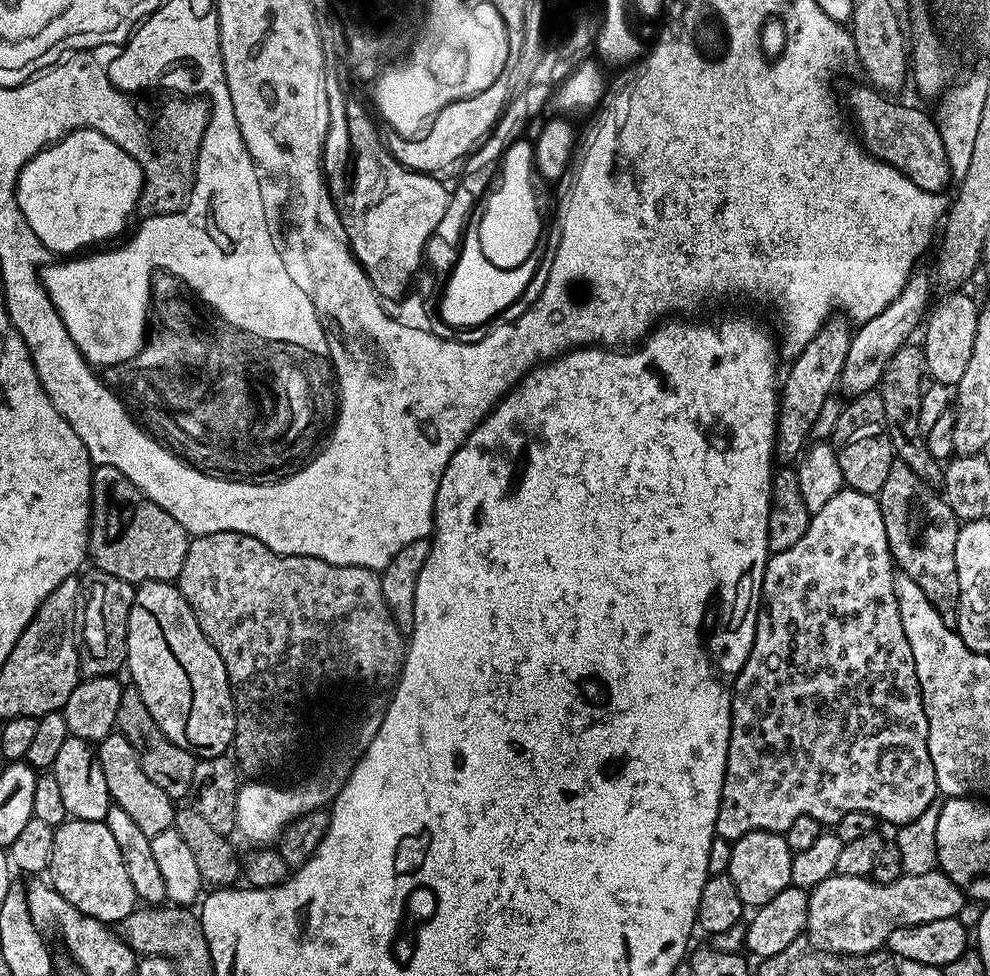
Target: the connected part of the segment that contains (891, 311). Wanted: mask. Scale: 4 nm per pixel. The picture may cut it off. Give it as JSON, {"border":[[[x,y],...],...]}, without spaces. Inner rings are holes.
{"border":[[[914,274],[908,279],[902,294],[882,314],[863,321],[853,331],[850,350],[846,354],[846,366],[842,366],[840,371],[839,387],[842,392],[844,388],[843,395],[845,397],[863,398],[866,393],[879,389],[880,380],[884,376],[890,358],[894,358],[894,354],[909,343],[911,336],[908,335],[916,327],[919,329],[925,323],[926,313],[929,311],[928,299],[932,296],[932,288],[928,285],[927,278],[920,275]]]}

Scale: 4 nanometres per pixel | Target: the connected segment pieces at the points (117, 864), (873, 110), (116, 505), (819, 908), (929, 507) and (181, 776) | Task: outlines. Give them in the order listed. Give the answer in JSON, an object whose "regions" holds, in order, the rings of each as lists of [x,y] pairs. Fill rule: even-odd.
{"regions":[[[[73,820],[54,828],[54,848],[46,873],[53,890],[84,916],[115,925],[136,911],[138,899],[118,845],[103,820]]],[[[862,82],[849,90],[846,108],[856,115],[855,131],[860,143],[871,156],[877,156],[879,160],[894,166],[902,175],[910,178],[914,186],[927,192],[943,193],[943,188],[953,177],[935,119],[929,113],[927,116],[920,108],[911,108],[908,104],[895,104],[892,100],[895,99]]],[[[97,464],[92,470],[92,522],[88,529],[88,555],[91,563],[96,563],[95,567],[99,571],[106,574],[114,574],[114,578],[122,578],[126,582],[130,582],[133,586],[139,586],[150,582],[151,580],[166,580],[176,582],[180,579],[180,571],[182,570],[182,562],[186,562],[186,550],[190,533],[182,526],[182,522],[178,522],[178,518],[174,518],[170,514],[166,514],[166,510],[162,510],[162,506],[158,506],[154,502],[150,502],[150,498],[143,496],[136,489],[134,482],[130,482],[130,478],[126,478],[126,474],[122,474],[122,470],[114,470],[114,466],[109,464]]],[[[939,870],[913,876],[905,874],[885,884],[866,876],[833,874],[808,892],[806,932],[816,939],[813,940],[815,947],[823,951],[857,956],[883,949],[890,934],[899,928],[959,917],[964,903],[964,891]]],[[[896,462],[890,470],[890,478],[886,478],[886,486],[882,486],[878,493],[878,499],[880,507],[887,510],[888,546],[892,549],[892,558],[899,571],[911,578],[933,602],[948,599],[951,601],[958,593],[954,562],[954,546],[958,542],[958,521],[953,516],[950,506],[945,504],[943,495],[933,485],[918,478],[918,474],[914,474],[914,470],[910,470],[907,464]]],[[[135,686],[124,688],[122,702],[118,702],[115,731],[121,732],[130,746],[134,746],[140,756],[142,770],[146,770],[146,778],[150,778],[150,782],[155,782],[161,790],[166,790],[166,794],[174,802],[183,801],[189,795],[197,757],[182,750],[182,746],[170,742],[170,738],[162,734],[158,722],[154,722],[150,710],[146,710],[146,702],[142,702],[142,694]]]]}

